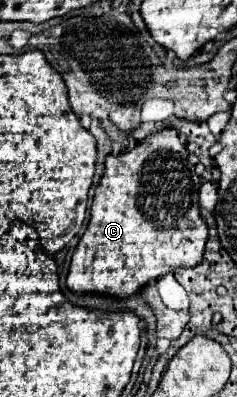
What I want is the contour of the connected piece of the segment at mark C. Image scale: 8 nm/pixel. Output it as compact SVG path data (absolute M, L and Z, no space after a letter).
M174 128L150 134L136 148L126 150L118 156L110 154L106 158L104 178L94 192L88 228L74 250L66 286L74 294L98 292L112 298L128 298L140 292L148 282L158 280L168 272L176 272L176 268L192 268L200 264L200 260L204 258L208 228L200 214L198 190L200 176L194 172L186 144L180 140Z

